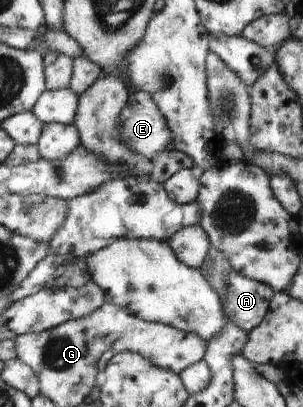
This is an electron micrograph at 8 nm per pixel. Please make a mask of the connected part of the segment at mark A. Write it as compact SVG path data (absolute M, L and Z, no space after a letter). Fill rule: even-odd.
M236 270L225 273L227 286L220 299L226 319L242 331L254 329L266 313L275 291L269 285L246 277Z

